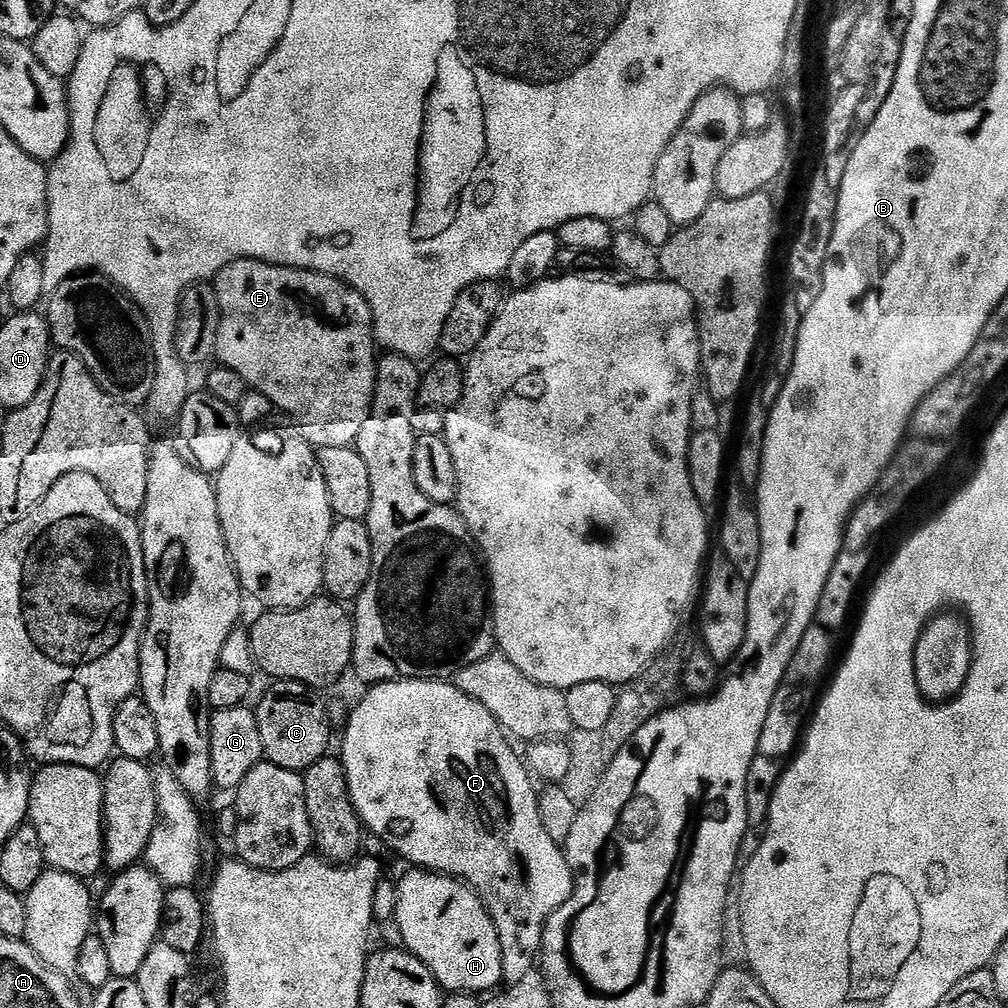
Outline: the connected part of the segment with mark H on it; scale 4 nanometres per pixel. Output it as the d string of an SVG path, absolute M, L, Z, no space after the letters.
M408 870L396 884L397 908L394 925L400 931L403 947L434 974L441 989L445 993L470 992L473 994L488 994L492 987L501 983L502 946L498 942L496 923L484 909L480 897L467 884L450 876L426 872L423 870Z

